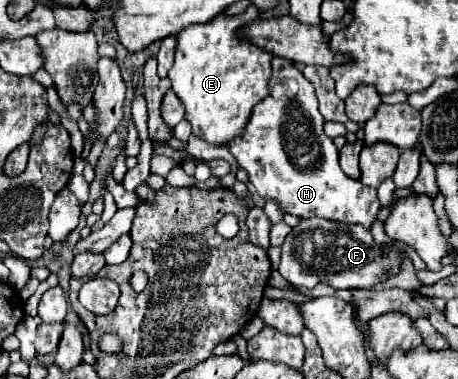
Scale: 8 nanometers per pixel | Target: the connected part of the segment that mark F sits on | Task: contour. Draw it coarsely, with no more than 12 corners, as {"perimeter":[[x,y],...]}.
{"perimeter":[[304,218],[278,272],[296,286],[368,288],[406,252],[362,224]]}

